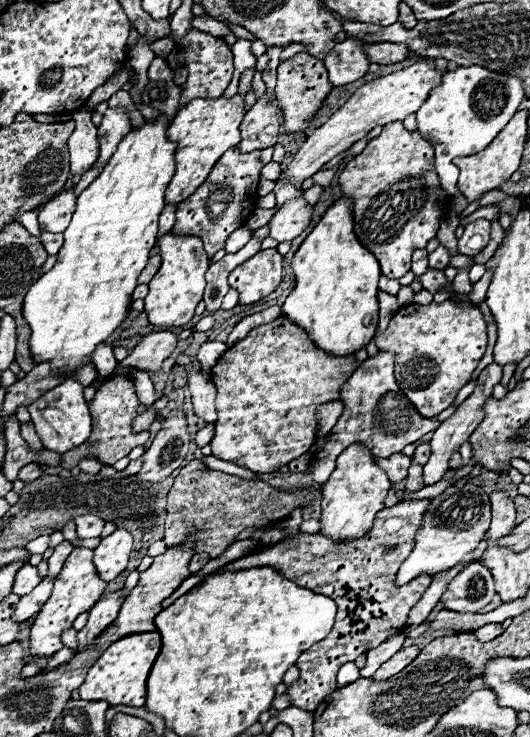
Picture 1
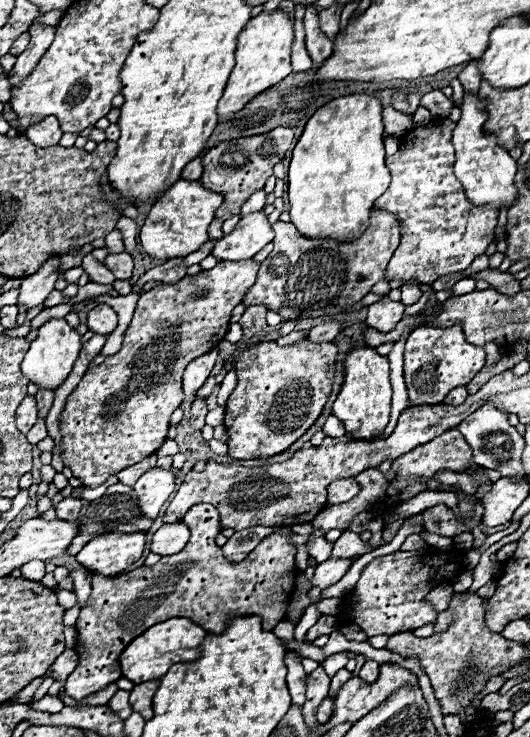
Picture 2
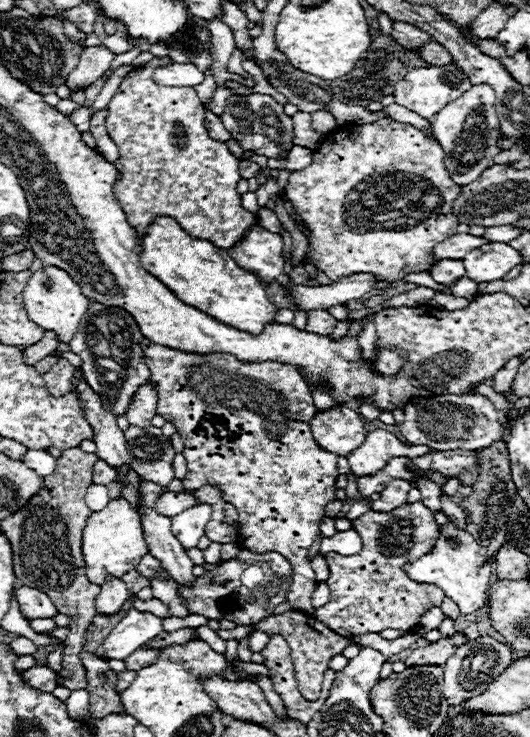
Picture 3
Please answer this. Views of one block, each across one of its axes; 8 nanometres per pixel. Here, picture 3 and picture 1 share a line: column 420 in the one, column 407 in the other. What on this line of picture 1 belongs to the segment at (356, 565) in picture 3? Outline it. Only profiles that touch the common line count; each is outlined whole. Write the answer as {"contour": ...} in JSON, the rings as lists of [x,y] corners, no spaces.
{"contour":[[[412,500],[398,502],[392,508],[384,508],[376,514],[372,530],[350,544],[338,544],[322,534],[298,534],[294,540],[278,542],[268,546],[256,554],[234,560],[232,564],[220,568],[222,570],[242,570],[242,568],[258,568],[272,566],[280,570],[284,576],[294,580],[296,584],[314,590],[332,598],[338,604],[338,614],[332,632],[310,646],[298,660],[296,666],[300,670],[298,682],[288,686],[286,694],[292,700],[292,706],[302,710],[316,710],[316,706],[332,694],[336,686],[336,672],[342,664],[354,662],[360,654],[376,648],[392,634],[402,632],[408,612],[422,598],[426,588],[430,586],[430,576],[420,576],[404,586],[396,586],[396,570],[404,558],[412,552],[416,530],[420,528],[424,510],[428,508],[428,500]]]}

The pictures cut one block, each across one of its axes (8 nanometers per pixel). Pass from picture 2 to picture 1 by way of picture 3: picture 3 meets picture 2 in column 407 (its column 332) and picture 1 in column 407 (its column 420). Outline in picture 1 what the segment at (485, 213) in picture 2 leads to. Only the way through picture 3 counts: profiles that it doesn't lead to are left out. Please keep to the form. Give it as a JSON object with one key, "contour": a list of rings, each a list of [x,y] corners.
{"contour":[[[390,122],[384,126],[382,134],[368,142],[362,154],[346,164],[340,178],[340,192],[344,198],[352,200],[352,218],[354,218],[354,234],[360,244],[368,248],[378,260],[382,268],[382,276],[386,278],[402,278],[410,272],[410,256],[416,248],[426,248],[428,240],[432,240],[438,232],[440,214],[444,214],[448,206],[448,194],[440,188],[438,174],[434,170],[434,150],[418,132],[408,132],[402,122]]]}

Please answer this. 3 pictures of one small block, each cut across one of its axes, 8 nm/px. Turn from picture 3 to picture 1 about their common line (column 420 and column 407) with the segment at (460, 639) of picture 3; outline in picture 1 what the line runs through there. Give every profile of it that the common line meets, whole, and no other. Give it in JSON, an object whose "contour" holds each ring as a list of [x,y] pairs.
{"contour":[[[418,646],[402,648],[402,650],[396,652],[390,660],[386,660],[372,678],[374,678],[374,680],[384,680],[384,678],[390,678],[390,676],[398,674],[398,672],[404,670],[404,666],[408,666],[418,654],[420,654],[420,648],[418,648]]]}

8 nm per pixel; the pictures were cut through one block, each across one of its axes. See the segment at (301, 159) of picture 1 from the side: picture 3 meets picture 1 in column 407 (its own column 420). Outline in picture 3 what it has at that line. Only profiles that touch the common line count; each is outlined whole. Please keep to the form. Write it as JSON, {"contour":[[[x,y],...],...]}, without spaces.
{"contour":[[[446,64],[446,66],[428,66],[428,68],[414,68],[410,70],[404,80],[400,80],[394,88],[394,102],[408,108],[410,112],[416,112],[418,116],[430,120],[434,118],[446,104],[454,102],[460,98],[466,90],[470,90],[472,84],[468,76],[456,66],[456,64]]]}

